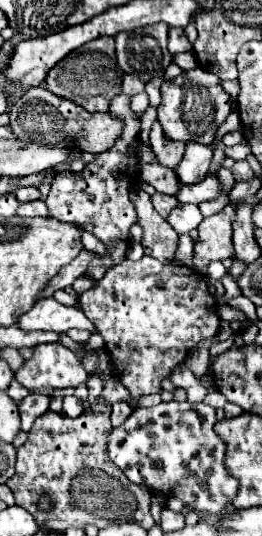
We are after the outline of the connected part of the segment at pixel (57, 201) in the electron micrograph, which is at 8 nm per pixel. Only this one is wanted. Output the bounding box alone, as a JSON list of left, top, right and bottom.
[45,93,141,264]

